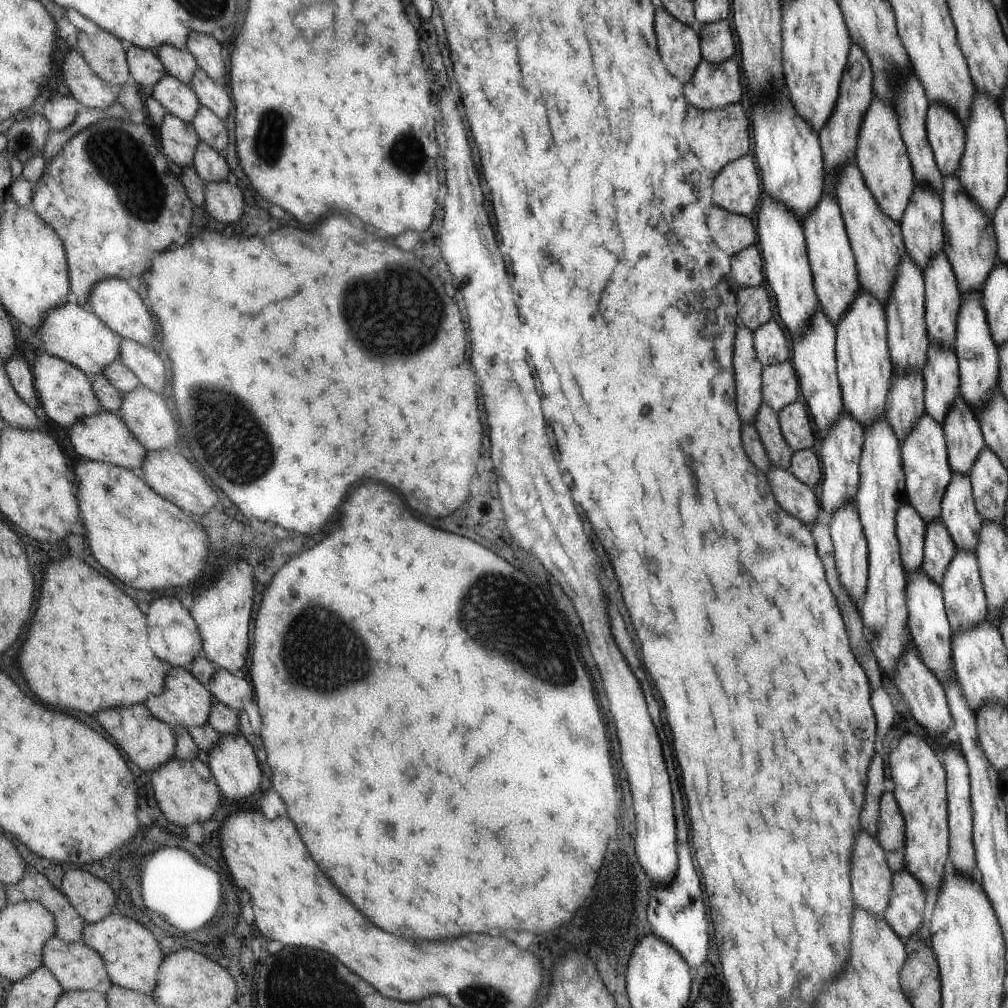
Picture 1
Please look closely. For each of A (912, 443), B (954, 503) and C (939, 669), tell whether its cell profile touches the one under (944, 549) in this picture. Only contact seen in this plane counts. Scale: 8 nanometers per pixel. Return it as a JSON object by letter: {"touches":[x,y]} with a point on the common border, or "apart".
{"A":{"touches":[932,519]},"B":{"touches":[948,531]},"C":{"touches":[928,575]}}

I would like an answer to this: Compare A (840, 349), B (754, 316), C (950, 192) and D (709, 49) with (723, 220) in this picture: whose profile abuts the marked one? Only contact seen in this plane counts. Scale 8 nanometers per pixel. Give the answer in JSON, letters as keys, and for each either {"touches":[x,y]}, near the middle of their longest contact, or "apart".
{"A":"apart","B":"apart","C":"apart","D":"apart"}

